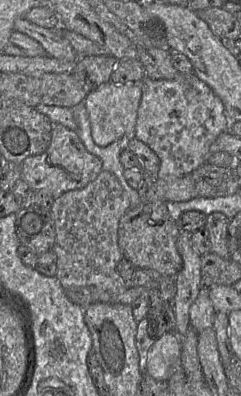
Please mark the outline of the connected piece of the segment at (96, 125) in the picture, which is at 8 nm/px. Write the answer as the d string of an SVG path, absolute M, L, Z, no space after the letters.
M112 81L89 92L85 99L85 107L90 120L92 139L98 146L105 147L118 140L130 140L135 137L141 95L141 83L115 84Z

